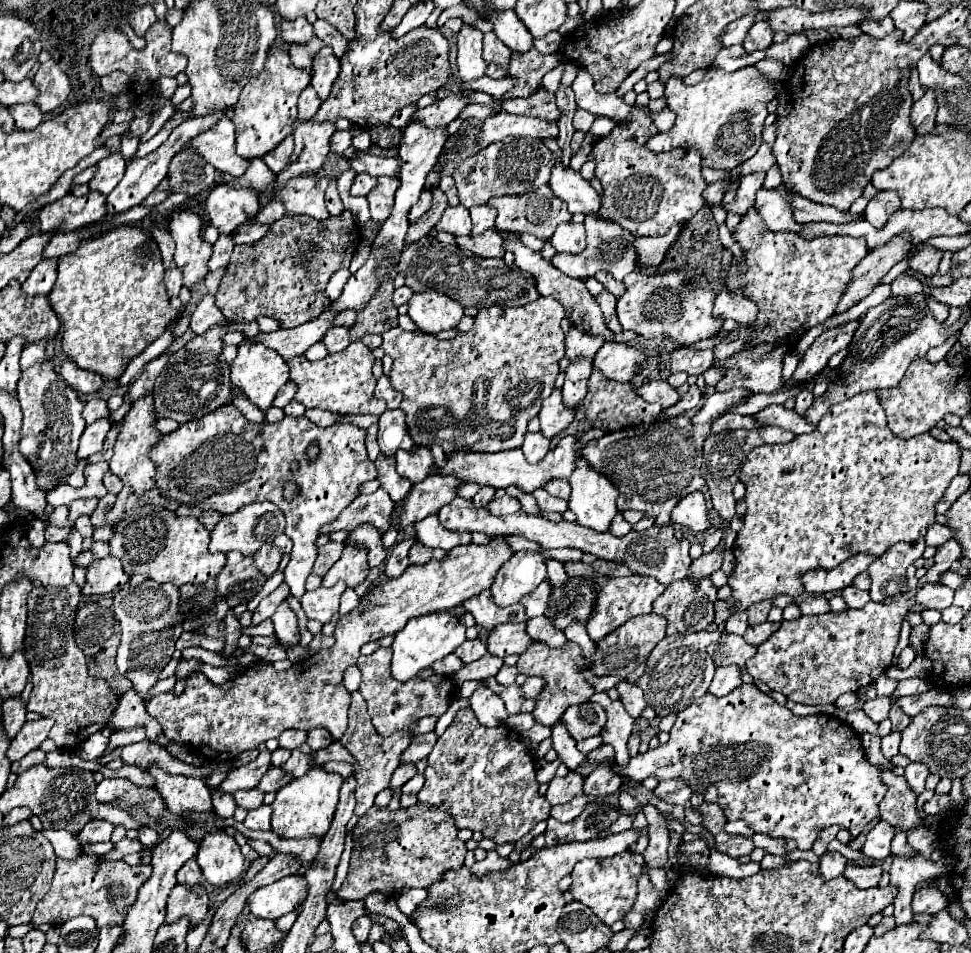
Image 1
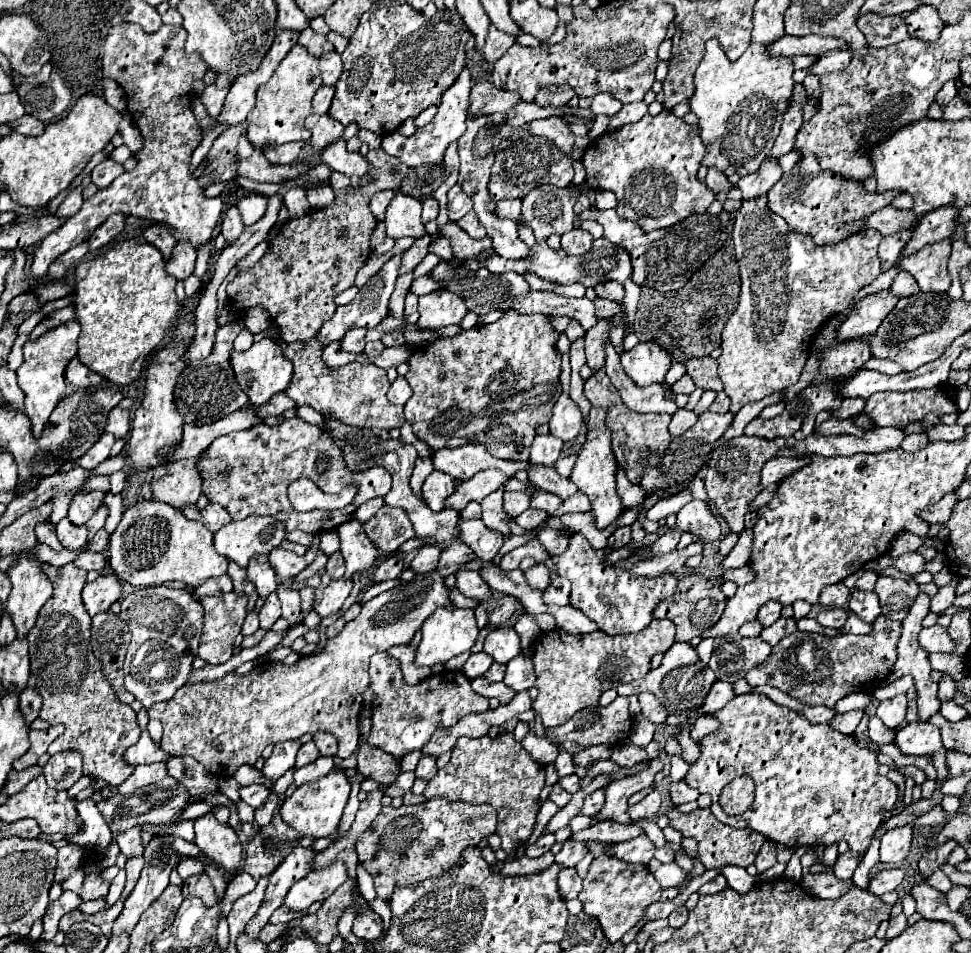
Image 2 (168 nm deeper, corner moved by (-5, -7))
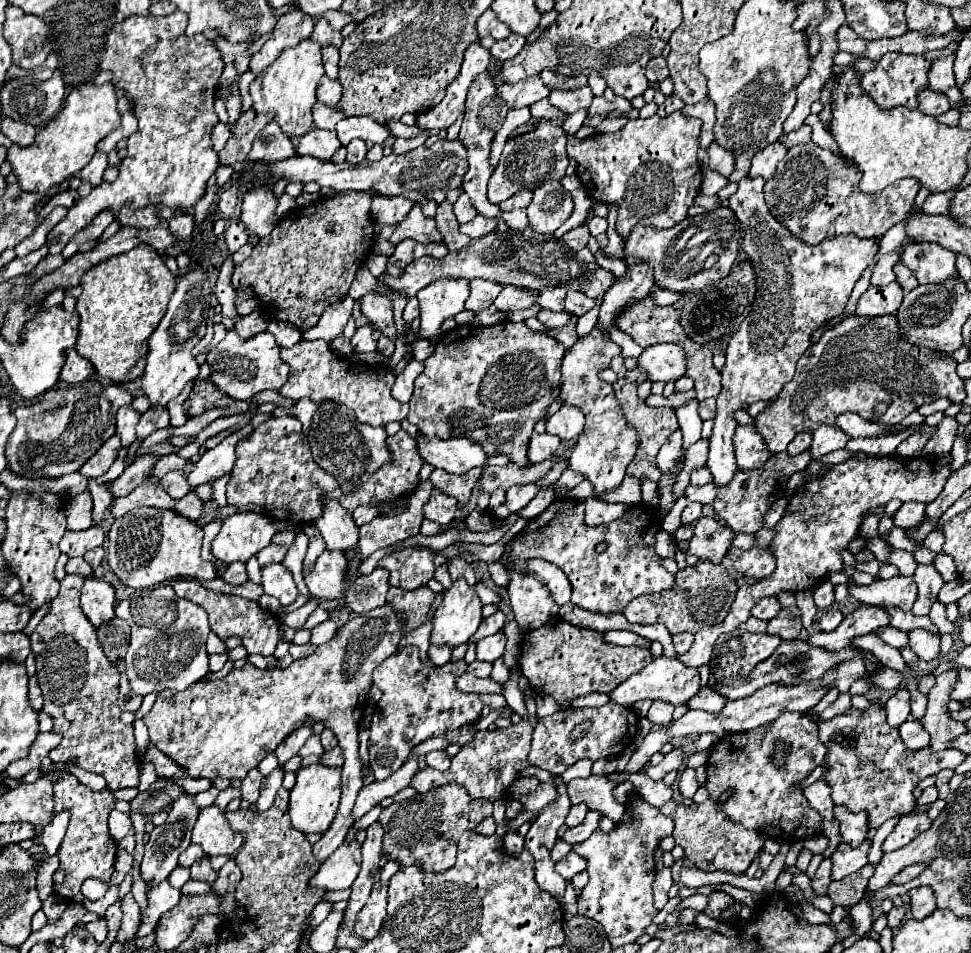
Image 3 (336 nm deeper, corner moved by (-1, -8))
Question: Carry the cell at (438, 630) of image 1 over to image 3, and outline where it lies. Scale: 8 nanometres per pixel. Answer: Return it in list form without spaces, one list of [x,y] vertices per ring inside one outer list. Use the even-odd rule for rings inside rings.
[[[459,579],[445,591],[441,605],[433,615],[431,645],[457,647],[471,639],[481,623],[481,601],[465,579]]]

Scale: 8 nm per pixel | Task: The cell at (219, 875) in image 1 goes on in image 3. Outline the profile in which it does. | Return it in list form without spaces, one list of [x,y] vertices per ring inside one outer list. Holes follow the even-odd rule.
[[[211,805],[199,811],[191,843],[201,845],[207,855],[235,855],[243,843],[243,835],[229,827],[219,807]]]

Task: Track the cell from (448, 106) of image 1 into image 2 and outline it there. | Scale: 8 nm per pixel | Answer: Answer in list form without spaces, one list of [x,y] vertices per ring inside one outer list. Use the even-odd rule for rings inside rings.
[[[483,80],[477,82],[471,90],[471,106],[469,112],[475,114],[495,114],[495,112],[507,112],[515,108],[521,102],[519,94],[507,92],[497,88],[493,82]]]

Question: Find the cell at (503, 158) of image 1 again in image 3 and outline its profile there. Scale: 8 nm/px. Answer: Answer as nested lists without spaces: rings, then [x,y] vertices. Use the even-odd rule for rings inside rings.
[[[543,123],[537,129],[533,129],[531,133],[509,139],[503,147],[499,165],[489,179],[489,191],[487,191],[489,201],[499,205],[501,201],[509,199],[511,195],[515,195],[523,189],[533,191],[535,187],[547,183],[547,181],[553,181],[553,179],[561,181],[565,177],[565,169],[569,165],[567,151],[565,151],[567,139],[569,139],[569,135],[557,123]]]

